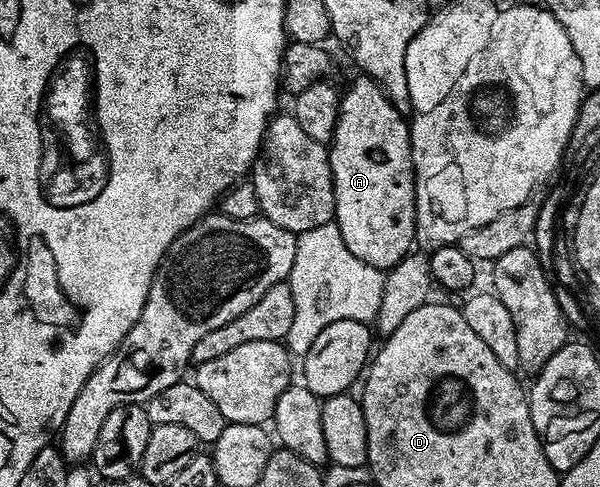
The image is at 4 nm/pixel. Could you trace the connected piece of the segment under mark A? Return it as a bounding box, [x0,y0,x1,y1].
[329,77,414,269]

